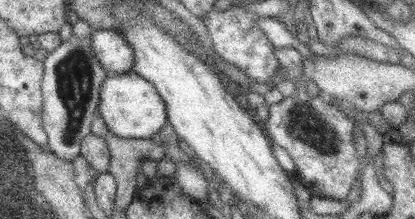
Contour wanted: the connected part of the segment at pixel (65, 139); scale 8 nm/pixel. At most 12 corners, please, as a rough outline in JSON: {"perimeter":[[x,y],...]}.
{"perimeter":[[90,34],[42,64],[45,150],[73,162],[109,73]]}

